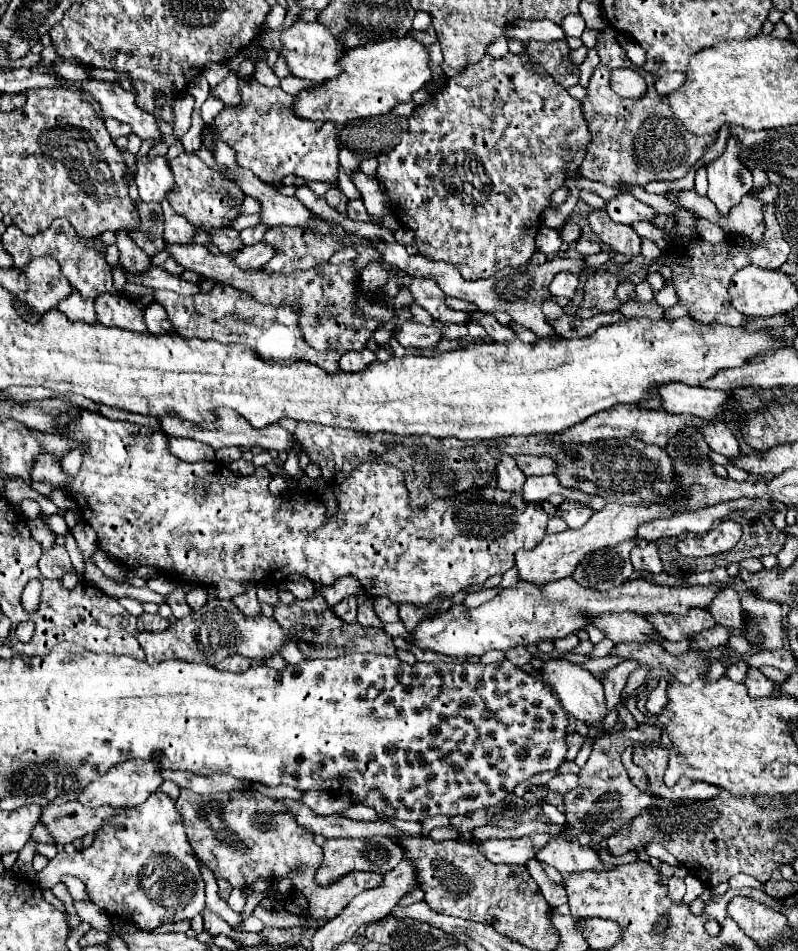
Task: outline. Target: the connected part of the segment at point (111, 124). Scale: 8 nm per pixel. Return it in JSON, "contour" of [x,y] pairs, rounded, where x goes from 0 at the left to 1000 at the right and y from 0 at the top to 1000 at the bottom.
{"contour":[[[132,125],[132,131],[134,131],[134,136],[137,136],[137,140],[139,140],[142,146],[154,144],[154,142],[164,142],[162,131],[157,131],[157,129],[147,127],[147,125]]]}

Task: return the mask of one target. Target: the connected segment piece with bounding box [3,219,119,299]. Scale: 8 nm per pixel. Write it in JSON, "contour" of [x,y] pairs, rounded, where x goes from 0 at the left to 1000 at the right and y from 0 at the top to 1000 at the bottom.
{"contour":[[[69,230],[56,245],[49,245],[44,249],[31,247],[19,237],[14,237],[14,239],[9,239],[9,243],[4,247],[4,260],[11,268],[16,268],[21,283],[29,283],[44,270],[51,270],[51,268],[66,270],[76,279],[76,285],[81,287],[86,298],[102,308],[102,312],[122,314],[127,308],[149,308],[142,302],[139,283],[137,283],[137,277],[132,274],[132,266],[127,266],[132,256],[124,251],[104,253],[102,249],[96,249],[91,237],[86,237],[84,230]]]}

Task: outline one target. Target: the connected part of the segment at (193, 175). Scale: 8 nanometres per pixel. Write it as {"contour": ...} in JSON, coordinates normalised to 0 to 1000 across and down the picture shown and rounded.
{"contour":[[[229,161],[212,169],[212,176],[219,184],[219,197],[209,205],[209,211],[214,218],[229,226],[242,239],[257,241],[257,243],[272,243],[289,239],[289,232],[294,232],[302,222],[302,213],[307,209],[307,203],[302,203],[302,197],[292,190],[282,188],[277,182],[262,178],[247,163]]]}

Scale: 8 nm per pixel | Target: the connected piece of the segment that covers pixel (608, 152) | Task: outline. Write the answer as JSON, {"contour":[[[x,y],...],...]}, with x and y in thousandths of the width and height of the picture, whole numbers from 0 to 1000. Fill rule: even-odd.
{"contour":[[[766,28],[751,35],[746,52],[751,54],[751,68],[746,70],[736,102],[728,106],[733,115],[736,136],[741,140],[741,148],[736,152],[736,165],[728,171],[728,186],[738,190],[751,190],[763,197],[786,192],[786,195],[811,195],[813,190],[848,190],[853,188],[866,174],[878,169],[883,155],[896,148],[896,142],[873,144],[843,123],[838,110],[831,108],[831,100],[821,96],[818,87],[823,81],[808,77],[803,70],[793,68],[786,56],[771,41],[771,33]],[[771,70],[788,70],[798,75],[811,85],[811,100],[801,104],[781,104],[763,91],[763,79]]]}

